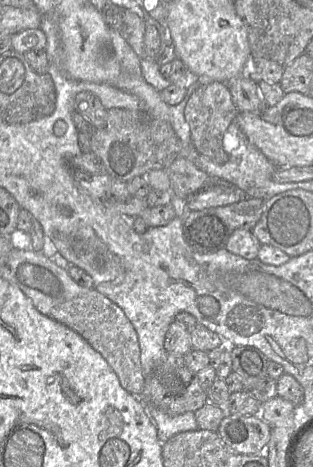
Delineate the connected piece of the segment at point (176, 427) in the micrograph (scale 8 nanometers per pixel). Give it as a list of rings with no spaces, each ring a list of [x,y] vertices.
[[[148,406],[148,412],[153,419],[158,438],[162,443],[178,433],[199,429],[194,412],[170,415],[152,406]]]

